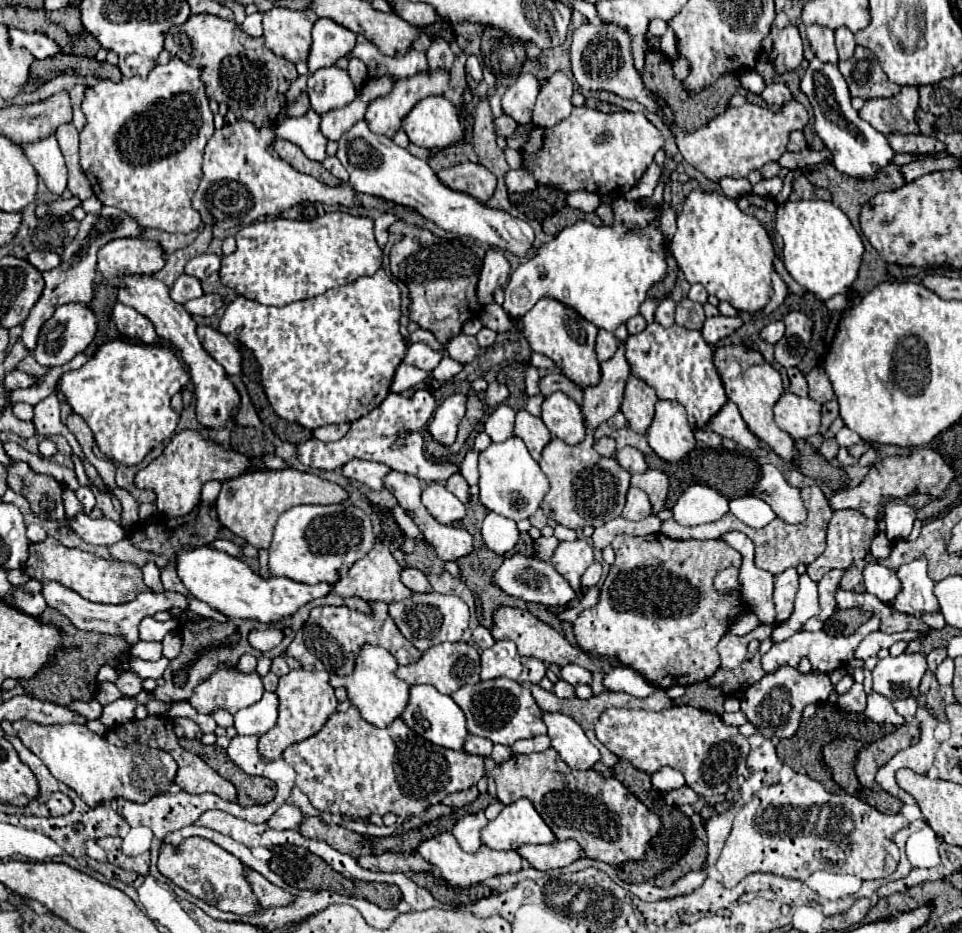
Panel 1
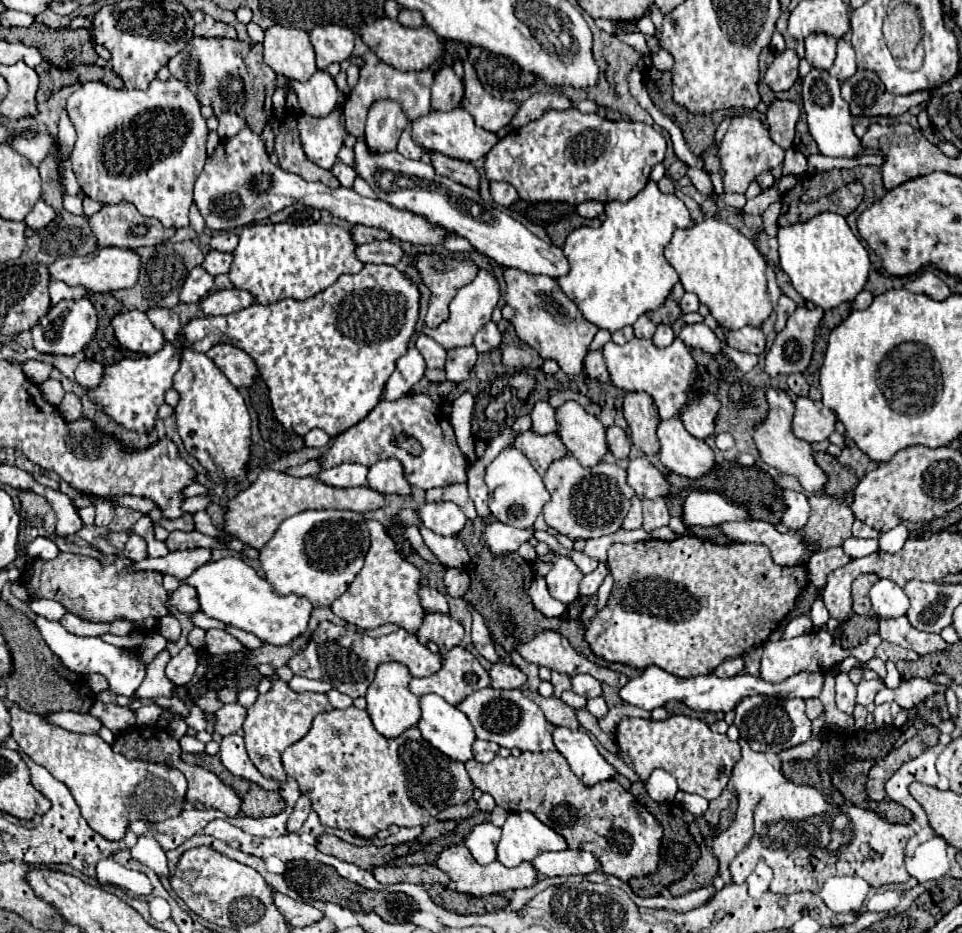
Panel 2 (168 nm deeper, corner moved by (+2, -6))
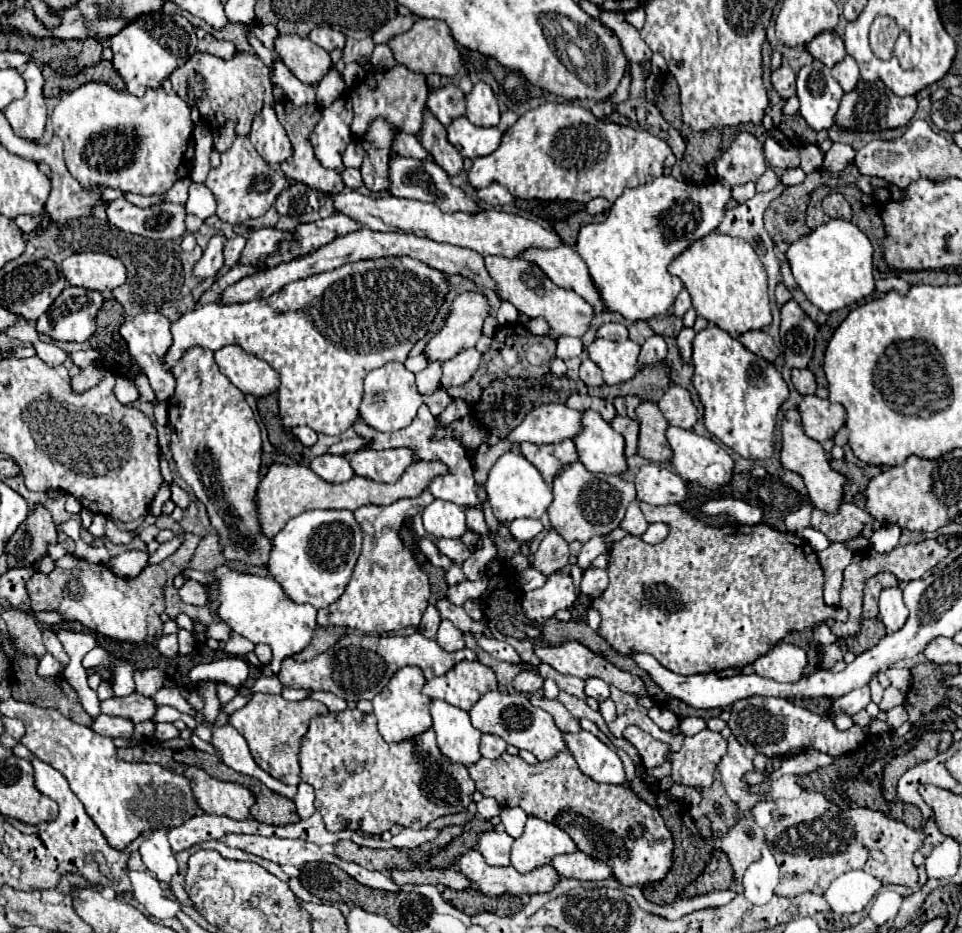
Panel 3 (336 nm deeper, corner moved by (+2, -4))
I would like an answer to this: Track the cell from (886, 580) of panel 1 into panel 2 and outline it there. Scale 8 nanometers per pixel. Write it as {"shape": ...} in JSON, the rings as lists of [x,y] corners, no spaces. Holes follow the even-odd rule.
{"shape":[[[880,578],[870,590],[872,610],[878,618],[900,618],[908,610],[908,596],[892,580]]]}

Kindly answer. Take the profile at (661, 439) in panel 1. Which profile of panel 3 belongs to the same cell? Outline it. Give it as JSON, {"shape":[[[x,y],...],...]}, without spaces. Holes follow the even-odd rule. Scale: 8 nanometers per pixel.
{"shape":[[[670,426],[666,430],[666,438],[668,438],[670,448],[672,448],[672,460],[670,462],[686,482],[698,482],[700,486],[710,488],[710,490],[718,490],[720,486],[730,482],[734,462],[722,446],[718,446],[710,438],[696,434],[694,430],[684,430],[684,428],[676,428],[676,426]]]}

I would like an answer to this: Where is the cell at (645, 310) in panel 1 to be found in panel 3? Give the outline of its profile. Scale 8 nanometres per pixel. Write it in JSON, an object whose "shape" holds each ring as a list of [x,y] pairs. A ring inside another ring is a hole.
{"shape":[[[646,320],[632,322],[628,330],[630,330],[630,338],[632,338],[634,342],[638,342],[638,344],[644,344],[644,342],[654,334],[654,330],[648,326],[648,322],[646,322]]]}

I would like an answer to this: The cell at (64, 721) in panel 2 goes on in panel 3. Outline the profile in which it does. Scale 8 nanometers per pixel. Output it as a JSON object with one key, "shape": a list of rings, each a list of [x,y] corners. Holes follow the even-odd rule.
{"shape":[[[100,714],[98,718],[92,720],[90,726],[94,732],[98,732],[100,736],[110,736],[110,738],[130,738],[134,734],[134,724],[126,718],[118,718],[118,716],[106,716]]]}

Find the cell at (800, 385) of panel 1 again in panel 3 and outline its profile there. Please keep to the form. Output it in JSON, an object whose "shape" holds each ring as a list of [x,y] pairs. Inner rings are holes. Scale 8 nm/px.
{"shape":[[[804,368],[804,370],[792,370],[792,384],[800,394],[814,394],[816,392],[816,382],[814,374]]]}

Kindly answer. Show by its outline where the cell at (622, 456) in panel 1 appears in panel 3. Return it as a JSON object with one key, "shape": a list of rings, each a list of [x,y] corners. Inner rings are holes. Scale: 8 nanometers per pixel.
{"shape":[[[654,462],[638,470],[634,484],[636,484],[638,500],[654,504],[654,506],[680,504],[686,496],[686,482],[678,474]]]}

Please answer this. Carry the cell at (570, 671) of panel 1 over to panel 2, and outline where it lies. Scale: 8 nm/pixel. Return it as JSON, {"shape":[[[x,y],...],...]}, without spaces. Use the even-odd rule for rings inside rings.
{"shape":[[[578,674],[572,678],[572,690],[584,698],[596,698],[602,694],[602,684],[590,674]]]}

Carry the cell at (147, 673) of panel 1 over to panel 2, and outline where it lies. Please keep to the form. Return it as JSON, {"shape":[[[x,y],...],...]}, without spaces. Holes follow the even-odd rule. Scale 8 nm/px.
{"shape":[[[42,616],[36,618],[36,626],[44,638],[44,642],[48,644],[48,648],[52,650],[52,654],[72,672],[78,672],[82,676],[90,676],[90,674],[102,674],[106,676],[110,690],[116,692],[118,696],[134,696],[134,692],[138,690],[138,686],[144,680],[146,674],[146,666],[128,650],[124,648],[116,648],[112,644],[102,642],[100,638],[80,638],[74,636],[70,632],[66,632],[66,628],[60,622],[52,622],[46,620]]]}

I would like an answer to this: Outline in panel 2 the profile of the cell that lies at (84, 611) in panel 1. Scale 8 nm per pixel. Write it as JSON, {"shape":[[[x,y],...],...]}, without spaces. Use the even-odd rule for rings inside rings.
{"shape":[[[182,582],[168,598],[168,606],[170,608],[176,608],[180,612],[198,612],[200,610],[200,604],[198,604],[198,596],[196,596],[196,588],[188,586],[186,582]]]}

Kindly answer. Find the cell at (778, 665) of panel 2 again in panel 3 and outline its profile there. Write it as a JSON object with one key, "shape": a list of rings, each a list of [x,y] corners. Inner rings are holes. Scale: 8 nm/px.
{"shape":[[[778,642],[766,654],[762,654],[752,666],[758,676],[776,682],[796,682],[808,664],[804,648],[796,644]]]}

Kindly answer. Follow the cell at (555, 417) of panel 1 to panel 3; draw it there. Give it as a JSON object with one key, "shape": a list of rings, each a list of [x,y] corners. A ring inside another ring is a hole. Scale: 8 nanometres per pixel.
{"shape":[[[594,410],[582,412],[582,426],[584,430],[574,438],[580,462],[594,474],[622,474],[626,470],[622,434],[614,432]]]}

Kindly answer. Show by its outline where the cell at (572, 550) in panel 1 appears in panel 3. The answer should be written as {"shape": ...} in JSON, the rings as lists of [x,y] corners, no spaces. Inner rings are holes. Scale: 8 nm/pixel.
{"shape":[[[554,572],[548,576],[546,584],[542,588],[536,588],[532,592],[524,594],[522,608],[530,620],[544,622],[552,618],[558,610],[570,608],[576,600],[576,586],[570,574]]]}

